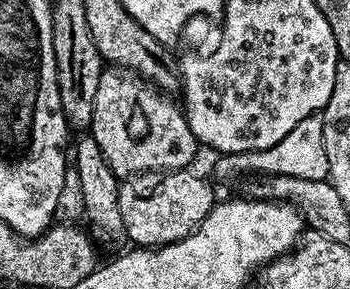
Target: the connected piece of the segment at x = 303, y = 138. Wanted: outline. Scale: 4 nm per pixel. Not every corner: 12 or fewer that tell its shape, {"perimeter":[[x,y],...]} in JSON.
{"perimeter":[[319,113],[271,149],[220,154],[221,183],[329,176]]}

